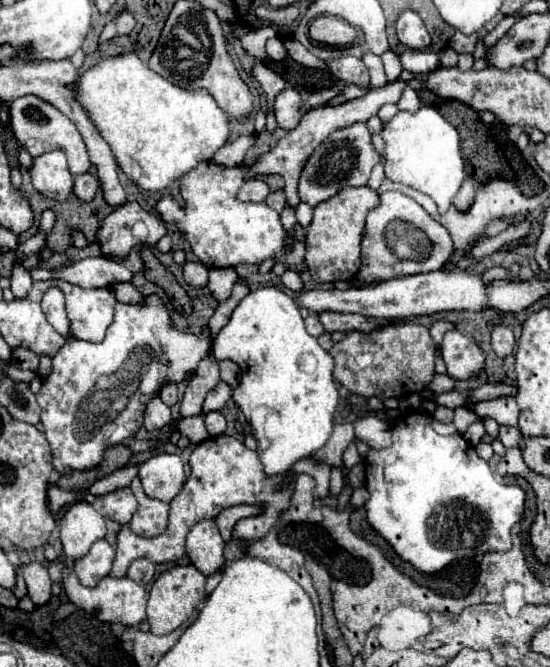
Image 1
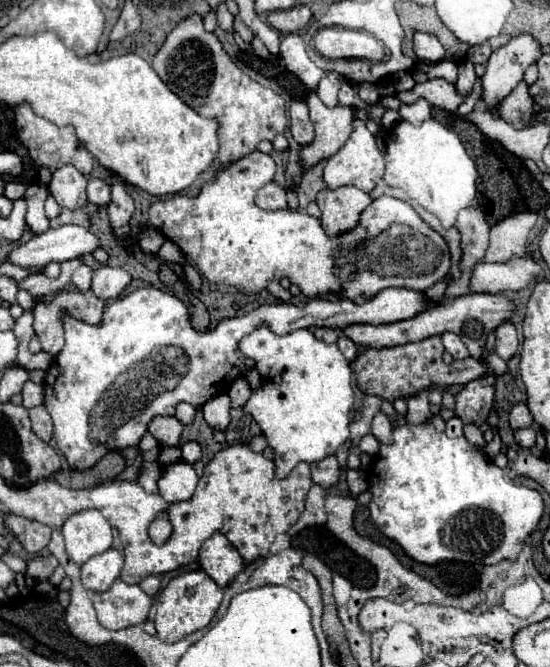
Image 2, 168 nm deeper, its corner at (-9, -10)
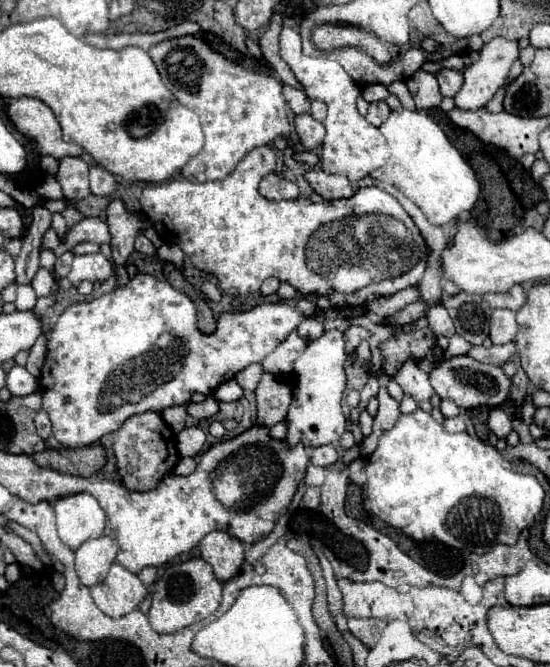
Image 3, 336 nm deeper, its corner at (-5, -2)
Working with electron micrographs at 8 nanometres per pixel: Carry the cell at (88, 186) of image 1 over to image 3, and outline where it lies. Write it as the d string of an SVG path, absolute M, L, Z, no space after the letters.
M102 166L90 168L90 190L96 196L110 196L116 190L116 178Z

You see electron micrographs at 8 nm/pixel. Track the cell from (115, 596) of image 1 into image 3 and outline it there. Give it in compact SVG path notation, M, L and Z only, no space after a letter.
M114 562L108 576L90 590L96 606L110 618L120 618L132 612L148 594L138 576L122 568L118 562Z

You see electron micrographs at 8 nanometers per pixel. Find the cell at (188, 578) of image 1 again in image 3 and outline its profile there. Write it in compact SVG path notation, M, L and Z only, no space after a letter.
M192 558L182 564L174 564L154 584L154 598L148 612L148 620L158 634L174 634L194 622L212 616L222 602L222 584L216 580L212 566L202 558Z

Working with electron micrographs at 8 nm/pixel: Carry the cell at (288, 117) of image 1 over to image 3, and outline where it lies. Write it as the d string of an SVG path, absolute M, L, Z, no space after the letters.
M310 114L296 116L294 126L296 126L296 132L298 132L298 136L300 136L300 142L302 142L302 146L304 146L306 150L314 150L318 144L322 144L324 134L326 134L324 124L316 122Z

